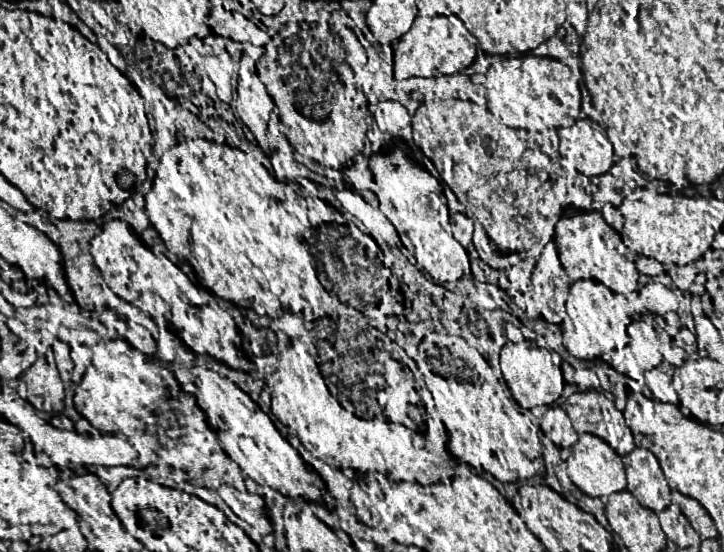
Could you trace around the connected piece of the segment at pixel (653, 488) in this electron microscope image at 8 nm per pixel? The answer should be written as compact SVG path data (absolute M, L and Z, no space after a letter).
M634 448L622 456L628 486L626 490L636 502L650 512L660 512L670 504L670 486L660 468L658 458L644 448Z

